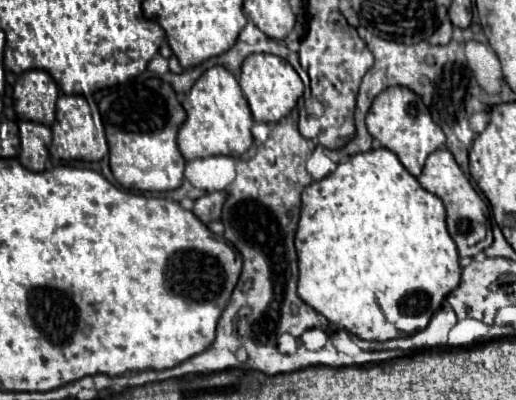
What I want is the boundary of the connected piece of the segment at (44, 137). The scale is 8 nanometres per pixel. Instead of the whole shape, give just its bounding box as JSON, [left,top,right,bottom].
[18,121,52,171]

